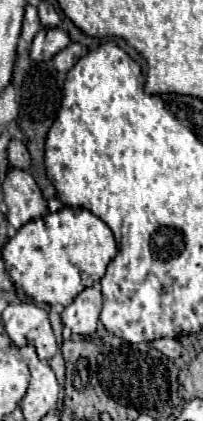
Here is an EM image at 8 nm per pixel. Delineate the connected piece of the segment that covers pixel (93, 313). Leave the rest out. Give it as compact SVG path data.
M100 282L86 287L82 293L74 297L70 305L62 311L62 323L78 335L92 335L96 331L96 323L102 309L102 293Z

